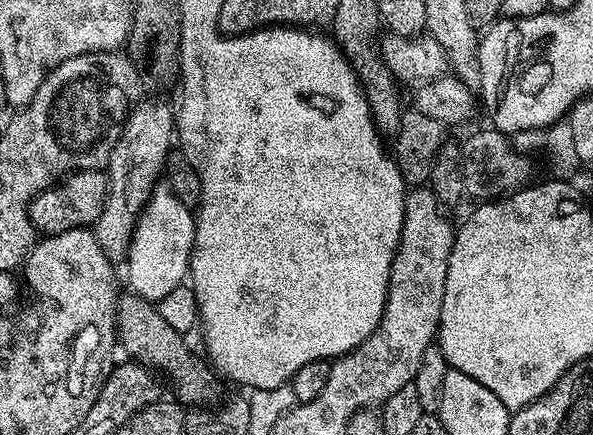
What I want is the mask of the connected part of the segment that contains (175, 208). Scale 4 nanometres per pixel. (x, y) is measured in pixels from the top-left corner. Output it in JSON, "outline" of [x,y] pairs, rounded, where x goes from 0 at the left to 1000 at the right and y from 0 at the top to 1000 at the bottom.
{"outline":[[[280,425],[258,430],[250,464],[229,506],[229,524],[223,538],[223,561],[216,568],[212,607],[216,605],[216,651],[221,676],[236,678],[251,692],[266,692],[287,674],[287,664],[305,657],[319,639],[320,607],[324,600],[324,566],[331,533],[331,499],[314,471],[307,471],[293,444]]]}

